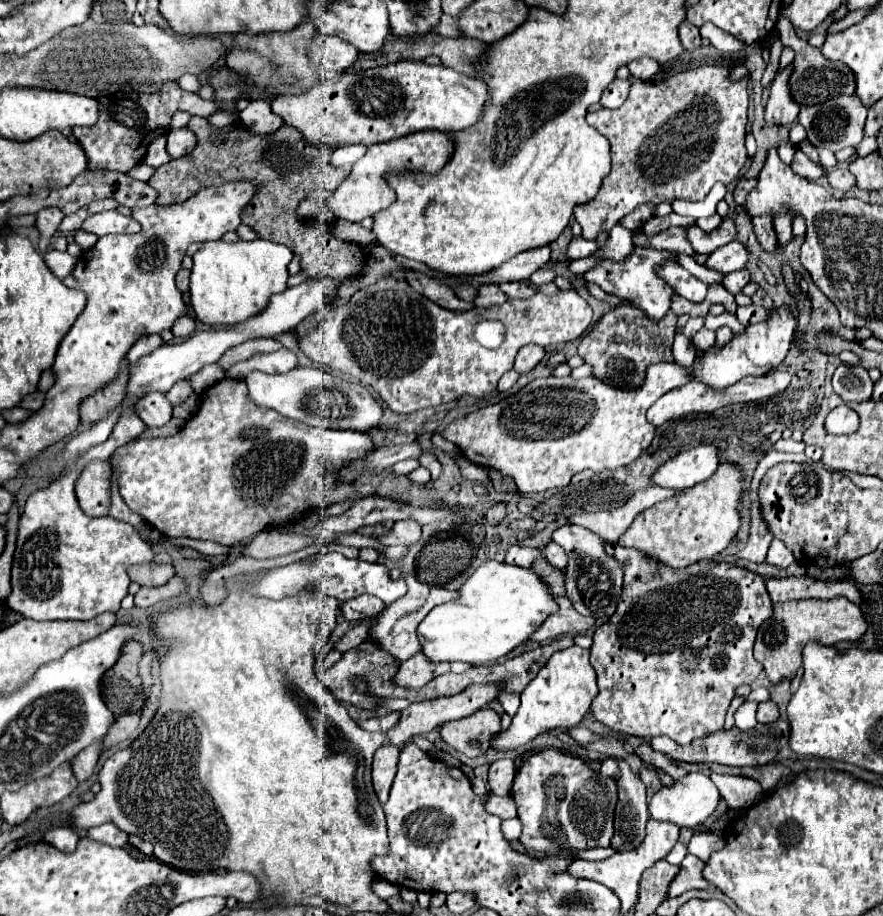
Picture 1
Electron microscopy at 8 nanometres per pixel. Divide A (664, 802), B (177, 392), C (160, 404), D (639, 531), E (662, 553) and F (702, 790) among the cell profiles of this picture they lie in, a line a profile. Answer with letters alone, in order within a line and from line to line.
A F
B
C
D E

